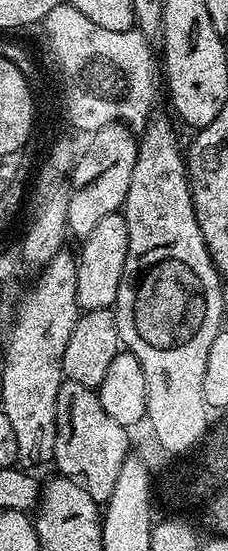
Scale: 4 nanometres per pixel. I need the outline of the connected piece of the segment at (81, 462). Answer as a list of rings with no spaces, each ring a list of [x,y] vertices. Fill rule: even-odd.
[[[62,382],[57,398],[57,440],[53,463],[60,474],[66,479],[75,481],[83,490],[96,501],[98,505],[109,502],[111,493],[115,489],[115,481],[119,481],[119,469],[123,469],[125,456],[130,454],[130,432],[119,421],[107,417],[107,409],[103,409],[101,396],[94,388],[84,387],[78,383]]]

